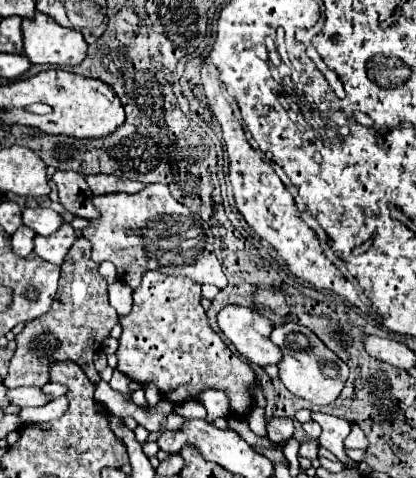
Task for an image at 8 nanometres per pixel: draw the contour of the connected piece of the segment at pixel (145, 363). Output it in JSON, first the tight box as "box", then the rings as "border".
{"box":[116,270,256,418],"border":[[[158,270],[146,272],[142,278],[142,284],[138,286],[138,290],[134,290],[132,312],[126,316],[120,316],[122,336],[118,338],[118,350],[116,350],[118,366],[116,366],[116,370],[120,370],[124,376],[128,376],[130,380],[134,380],[142,386],[154,384],[160,390],[160,398],[166,398],[170,402],[174,400],[178,404],[198,400],[198,396],[206,388],[222,390],[222,392],[226,392],[228,402],[230,402],[228,416],[236,414],[238,418],[246,418],[254,406],[252,388],[256,386],[256,374],[248,366],[248,362],[242,360],[240,356],[236,356],[224,344],[224,340],[210,328],[200,300],[202,300],[200,284],[192,282],[190,278],[164,276]]]}

